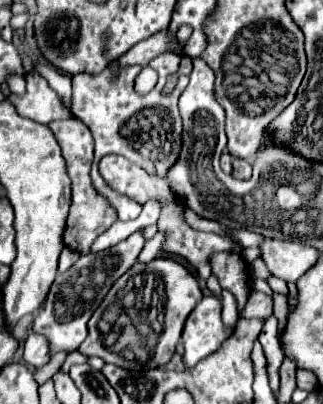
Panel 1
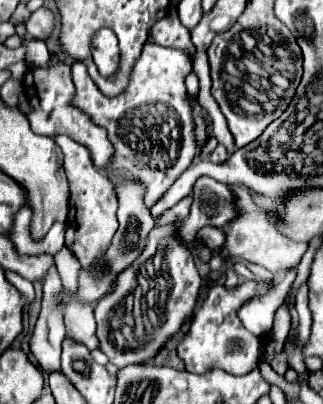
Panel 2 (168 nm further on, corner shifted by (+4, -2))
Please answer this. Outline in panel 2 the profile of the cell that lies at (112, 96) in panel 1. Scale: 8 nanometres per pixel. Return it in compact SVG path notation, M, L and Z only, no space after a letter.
M146 44L142 56L134 64L130 84L122 96L102 96L98 86L90 80L82 62L72 62L72 80L76 94L72 104L90 116L90 120L106 128L110 142L114 144L112 172L130 172L134 180L146 184L146 206L150 208L190 166L196 156L196 140L192 134L192 114L186 102L184 78L192 70L192 62L186 54L174 48L162 48Z

